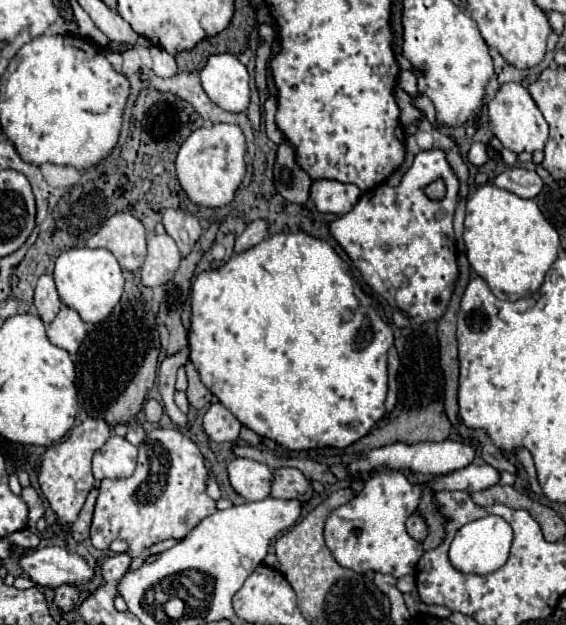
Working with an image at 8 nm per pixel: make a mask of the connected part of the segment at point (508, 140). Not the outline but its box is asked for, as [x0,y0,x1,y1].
[489,82,549,154]

